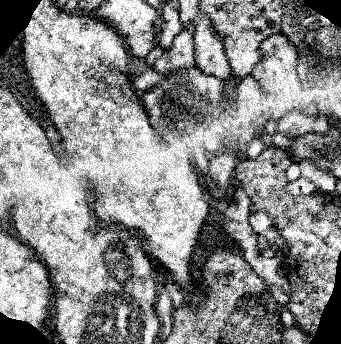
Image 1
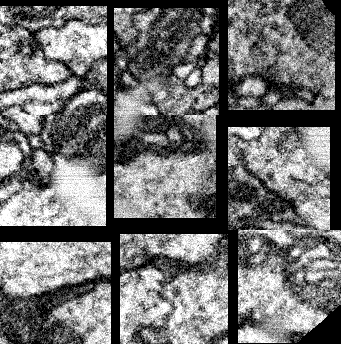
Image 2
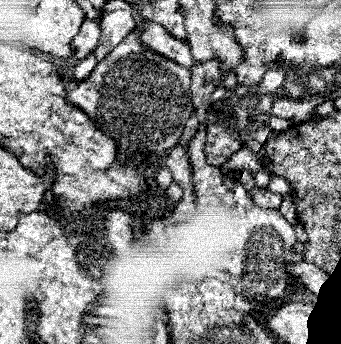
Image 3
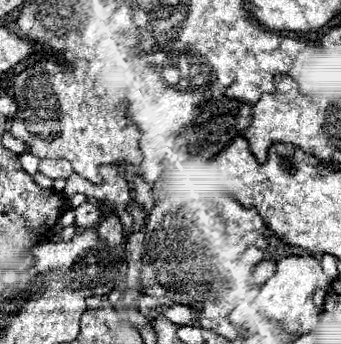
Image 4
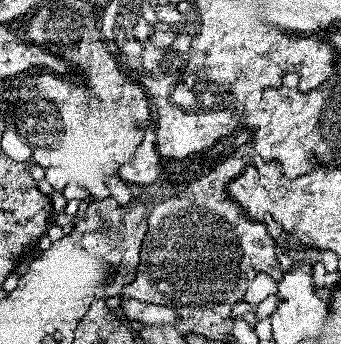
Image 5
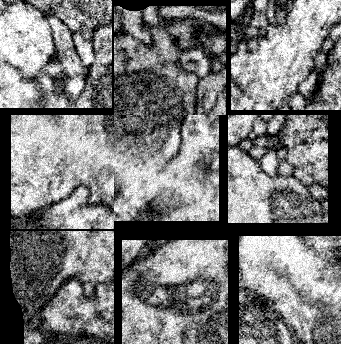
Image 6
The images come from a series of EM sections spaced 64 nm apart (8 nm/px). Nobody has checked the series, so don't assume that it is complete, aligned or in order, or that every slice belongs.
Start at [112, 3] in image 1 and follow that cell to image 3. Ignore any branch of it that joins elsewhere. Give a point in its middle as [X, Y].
[49, 28]

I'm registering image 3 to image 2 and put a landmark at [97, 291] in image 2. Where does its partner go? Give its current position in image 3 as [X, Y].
[5, 160]

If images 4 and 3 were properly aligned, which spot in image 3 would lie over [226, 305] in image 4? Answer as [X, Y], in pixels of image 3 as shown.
[129, 39]

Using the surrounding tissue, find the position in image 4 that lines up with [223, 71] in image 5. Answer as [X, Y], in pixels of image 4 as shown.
[215, 50]

